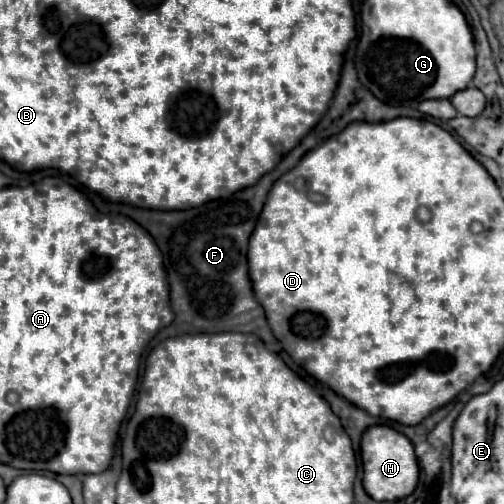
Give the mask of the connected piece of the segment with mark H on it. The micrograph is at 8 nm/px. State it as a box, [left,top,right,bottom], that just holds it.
[361,424,419,500]

